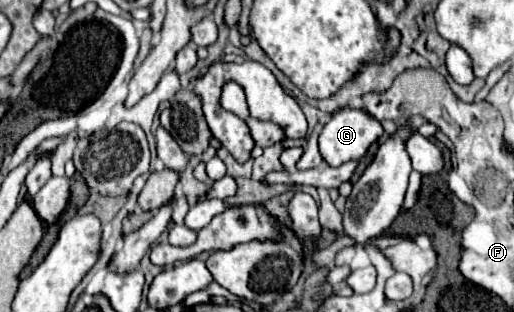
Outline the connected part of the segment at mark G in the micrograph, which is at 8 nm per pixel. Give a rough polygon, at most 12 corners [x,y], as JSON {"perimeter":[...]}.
{"perimeter":[[341,109],[319,135],[323,159],[359,161],[383,127],[363,109]]}

